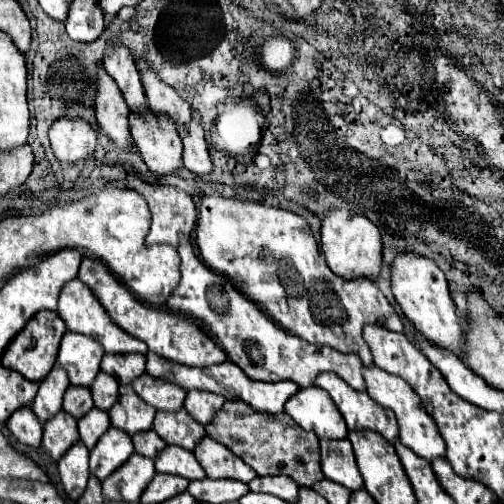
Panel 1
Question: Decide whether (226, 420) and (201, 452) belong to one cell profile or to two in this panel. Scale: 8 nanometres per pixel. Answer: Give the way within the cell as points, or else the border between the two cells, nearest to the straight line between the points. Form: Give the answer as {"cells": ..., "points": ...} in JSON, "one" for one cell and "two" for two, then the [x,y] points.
{"cells":"two","points":[[206,435],[228,447],[234,455],[237,455],[244,463],[247,463],[254,469],[257,476]]}

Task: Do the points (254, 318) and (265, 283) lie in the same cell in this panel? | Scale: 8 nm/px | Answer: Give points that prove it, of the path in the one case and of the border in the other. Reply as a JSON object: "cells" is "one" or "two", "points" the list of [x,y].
{"cells":"two","points":[[226,277],[234,284],[236,289],[239,289],[251,302],[256,303],[269,318],[272,318],[283,330],[289,331],[291,334]]}

